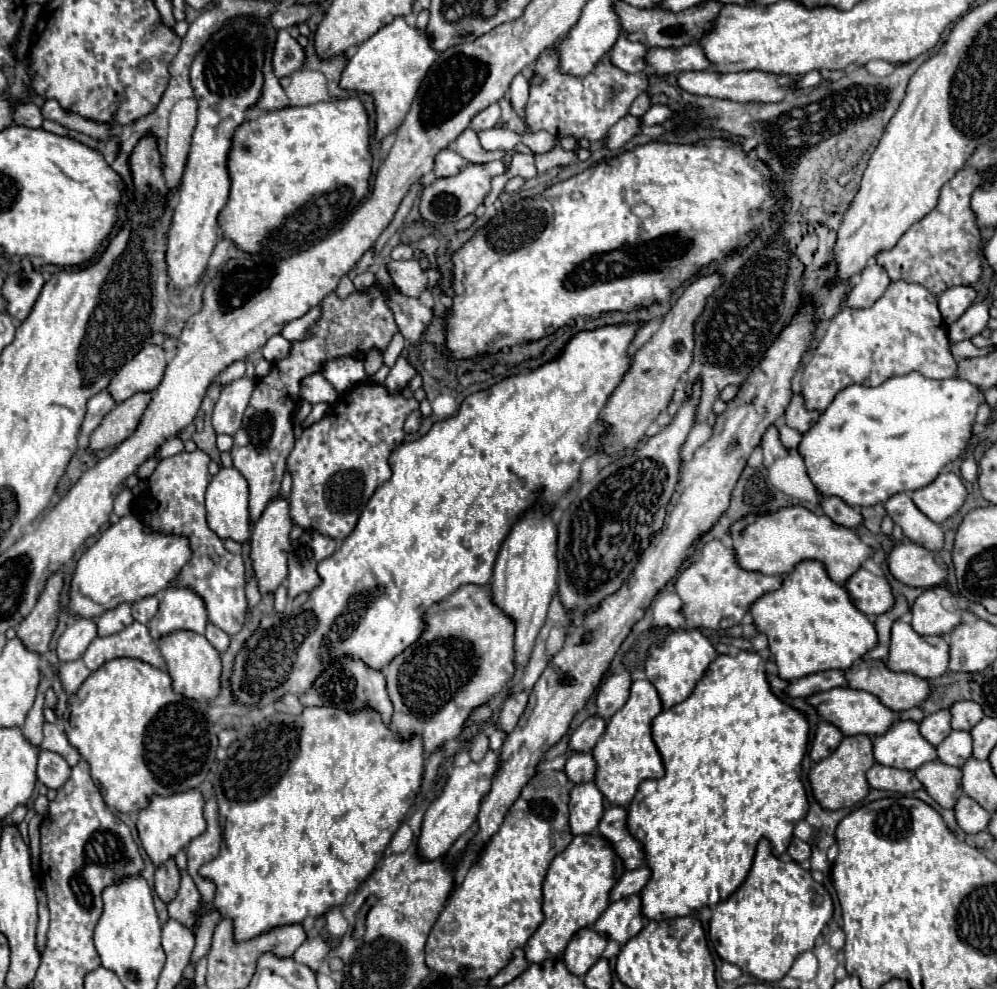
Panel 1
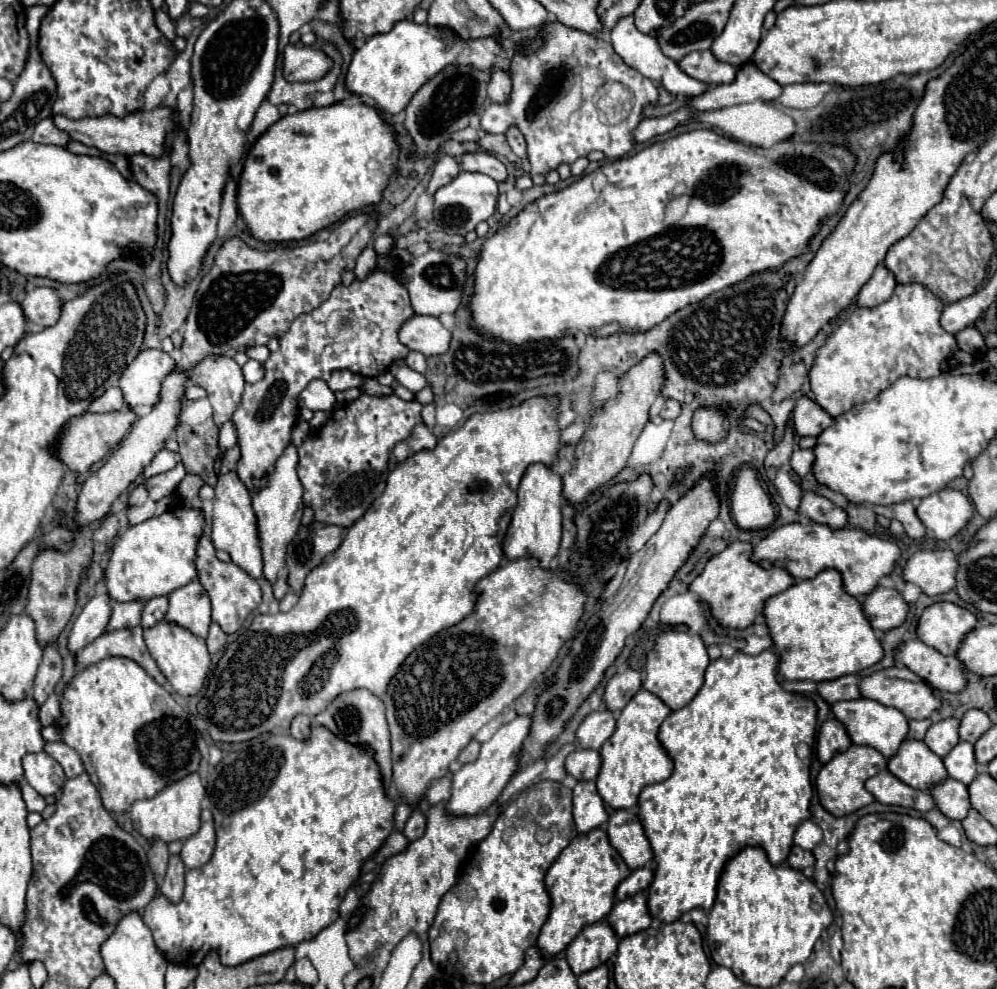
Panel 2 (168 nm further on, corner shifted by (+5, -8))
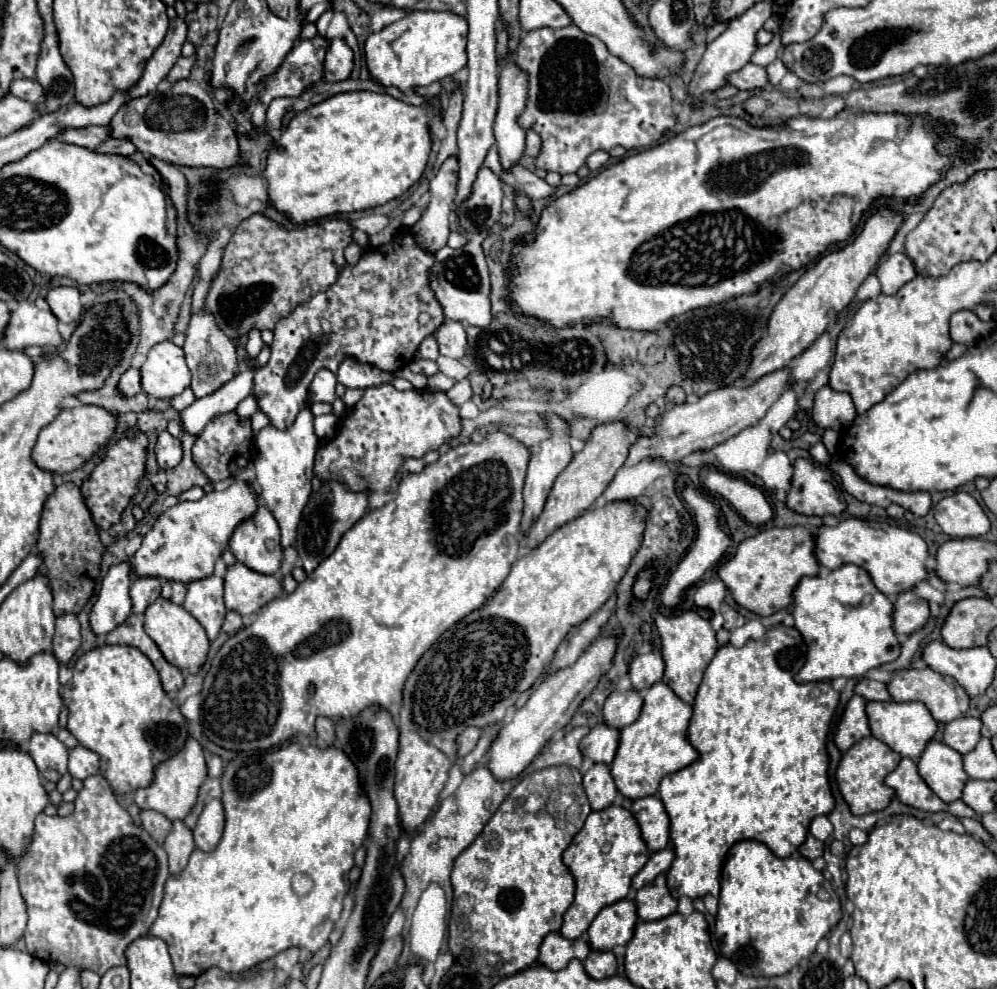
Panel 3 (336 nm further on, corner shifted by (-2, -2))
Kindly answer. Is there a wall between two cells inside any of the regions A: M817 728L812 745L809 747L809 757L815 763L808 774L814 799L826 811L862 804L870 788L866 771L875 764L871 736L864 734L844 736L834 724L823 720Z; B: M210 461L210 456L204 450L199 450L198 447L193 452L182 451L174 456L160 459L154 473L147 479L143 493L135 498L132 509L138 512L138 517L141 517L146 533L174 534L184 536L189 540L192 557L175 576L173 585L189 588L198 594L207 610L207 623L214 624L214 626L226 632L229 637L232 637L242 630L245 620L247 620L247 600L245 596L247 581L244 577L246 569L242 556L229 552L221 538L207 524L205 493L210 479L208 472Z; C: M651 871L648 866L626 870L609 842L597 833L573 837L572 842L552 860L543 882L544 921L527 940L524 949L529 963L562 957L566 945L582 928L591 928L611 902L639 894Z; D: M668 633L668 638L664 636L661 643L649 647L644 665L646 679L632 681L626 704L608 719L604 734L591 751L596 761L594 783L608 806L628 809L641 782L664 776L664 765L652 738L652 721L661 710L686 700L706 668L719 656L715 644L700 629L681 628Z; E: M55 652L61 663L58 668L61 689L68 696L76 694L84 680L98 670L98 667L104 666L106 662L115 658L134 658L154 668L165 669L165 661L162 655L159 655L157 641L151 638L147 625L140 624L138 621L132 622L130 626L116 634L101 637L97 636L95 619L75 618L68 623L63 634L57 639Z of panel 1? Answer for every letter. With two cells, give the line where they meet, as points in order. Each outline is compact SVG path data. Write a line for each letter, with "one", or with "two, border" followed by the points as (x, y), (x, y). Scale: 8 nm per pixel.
A: two, border (845, 736), (828, 755), (815, 763)
B: one
C: two, border (626, 870), (608, 892), (608, 898), (611, 901)
D: two, border (645, 680), (657, 692), (662, 709)
E: two, border (97, 636), (78, 657), (61, 663)

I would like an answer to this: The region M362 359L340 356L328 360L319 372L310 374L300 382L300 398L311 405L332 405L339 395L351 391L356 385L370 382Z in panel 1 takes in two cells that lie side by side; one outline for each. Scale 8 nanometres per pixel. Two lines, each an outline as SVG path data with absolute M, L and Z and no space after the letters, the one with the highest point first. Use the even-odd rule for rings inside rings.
M340 356L325 362L320 373L341 395L354 389L356 385L370 382L362 363L362 359L355 356Z
M320 371L306 376L300 382L300 398L311 405L319 403L332 405L338 397L339 394Z

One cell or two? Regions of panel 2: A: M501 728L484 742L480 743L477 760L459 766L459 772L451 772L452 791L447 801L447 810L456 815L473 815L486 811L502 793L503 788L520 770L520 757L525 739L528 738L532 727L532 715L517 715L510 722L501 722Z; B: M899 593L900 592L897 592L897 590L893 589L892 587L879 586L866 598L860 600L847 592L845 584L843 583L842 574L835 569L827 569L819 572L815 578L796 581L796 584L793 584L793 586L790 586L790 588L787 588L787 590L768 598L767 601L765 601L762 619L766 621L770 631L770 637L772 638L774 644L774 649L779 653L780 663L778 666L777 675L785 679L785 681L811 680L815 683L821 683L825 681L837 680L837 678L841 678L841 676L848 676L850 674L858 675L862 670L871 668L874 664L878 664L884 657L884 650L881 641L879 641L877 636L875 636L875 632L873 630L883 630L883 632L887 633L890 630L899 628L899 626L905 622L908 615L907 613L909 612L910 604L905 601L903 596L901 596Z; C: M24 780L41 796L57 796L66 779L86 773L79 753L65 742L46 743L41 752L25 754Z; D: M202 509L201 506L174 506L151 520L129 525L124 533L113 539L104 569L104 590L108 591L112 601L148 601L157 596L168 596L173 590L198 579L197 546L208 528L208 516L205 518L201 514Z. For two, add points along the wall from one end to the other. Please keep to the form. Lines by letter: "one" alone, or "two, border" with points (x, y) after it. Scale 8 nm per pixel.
A: one
B: two, border (862, 600), (863, 613), (873, 629)
C: two, border (44, 748), (61, 766), (66, 778)
D: one

